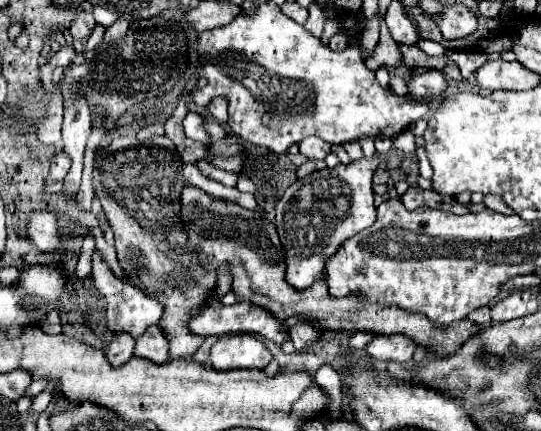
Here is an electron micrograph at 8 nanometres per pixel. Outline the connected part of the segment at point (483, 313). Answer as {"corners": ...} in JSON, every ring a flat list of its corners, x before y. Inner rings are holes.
{"corners":[[486,305,486,307,480,307,480,309,472,311,472,313,468,315,468,319,470,319,470,321,476,321,476,323,480,323,482,327,488,327,488,325,492,323,492,319,490,319,490,307]]}

